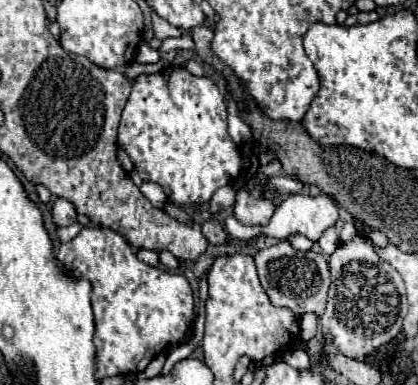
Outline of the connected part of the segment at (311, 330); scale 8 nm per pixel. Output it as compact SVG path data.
M304 313L300 319L300 337L304 341L310 341L318 335L318 315L314 313Z

